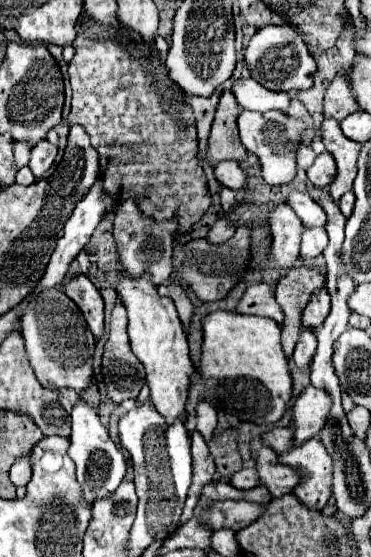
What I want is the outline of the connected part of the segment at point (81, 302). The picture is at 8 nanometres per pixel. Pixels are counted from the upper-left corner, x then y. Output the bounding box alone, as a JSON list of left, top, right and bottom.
[64,275,104,339]

